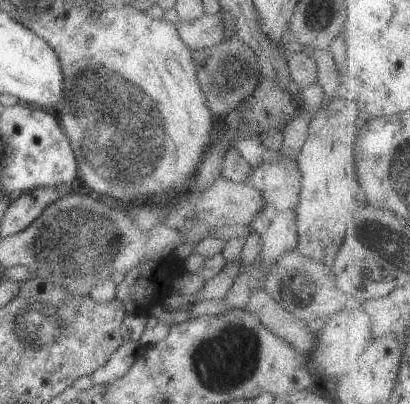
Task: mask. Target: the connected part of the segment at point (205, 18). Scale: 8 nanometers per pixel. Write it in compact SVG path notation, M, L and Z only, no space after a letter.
M172 9L163 12L163 18L174 23L181 42L186 44L189 52L209 48L222 40L224 30L222 29L221 14L203 14L198 19L183 22L174 15Z

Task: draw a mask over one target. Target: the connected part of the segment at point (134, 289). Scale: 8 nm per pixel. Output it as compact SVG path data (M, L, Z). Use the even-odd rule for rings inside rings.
M172 253L155 260L145 257L133 268L123 272L123 279L116 285L115 297L123 303L126 315L147 316L151 306L162 305L163 300L171 295L172 281L185 272L183 260L175 260Z

